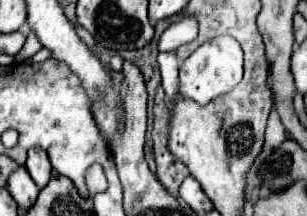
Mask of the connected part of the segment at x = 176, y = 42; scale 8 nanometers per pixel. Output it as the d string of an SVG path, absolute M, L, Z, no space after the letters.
M184 18L176 24L170 24L158 40L158 52L174 52L178 46L192 42L198 34L198 24L194 18Z

